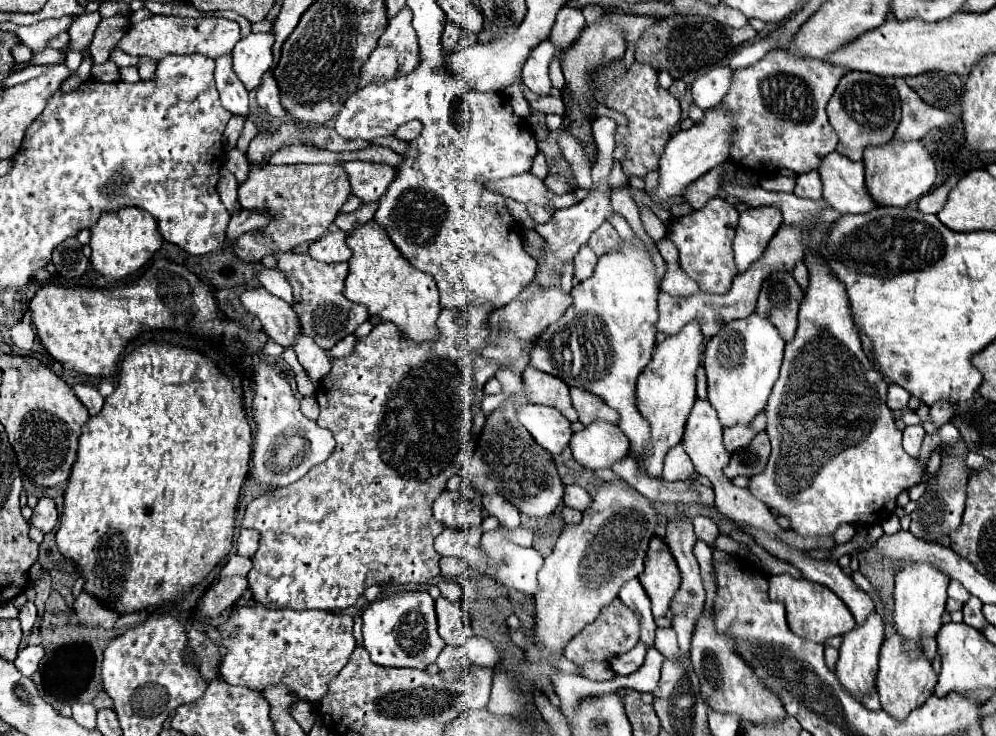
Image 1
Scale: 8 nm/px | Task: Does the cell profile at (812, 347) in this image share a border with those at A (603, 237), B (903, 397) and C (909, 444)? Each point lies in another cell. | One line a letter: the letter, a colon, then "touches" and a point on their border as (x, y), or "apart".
A: apart
B: touches (886, 398)
C: touches (904, 448)

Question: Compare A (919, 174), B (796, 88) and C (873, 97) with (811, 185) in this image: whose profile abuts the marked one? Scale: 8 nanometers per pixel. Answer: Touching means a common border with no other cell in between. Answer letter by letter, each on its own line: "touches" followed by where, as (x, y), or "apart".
A: apart
B: touches (806, 172)
C: apart

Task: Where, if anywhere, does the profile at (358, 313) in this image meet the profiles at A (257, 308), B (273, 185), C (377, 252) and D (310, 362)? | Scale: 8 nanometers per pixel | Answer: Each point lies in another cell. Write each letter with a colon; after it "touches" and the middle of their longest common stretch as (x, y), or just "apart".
A: touches (297, 316)
B: touches (282, 252)
C: touches (348, 298)
D: touches (313, 341)

